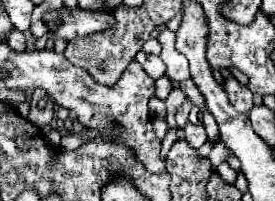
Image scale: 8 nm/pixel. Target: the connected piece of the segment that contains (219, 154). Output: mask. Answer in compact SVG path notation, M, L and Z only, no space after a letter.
M222 143L214 145L214 149L210 151L208 159L210 159L210 163L212 163L212 171L216 171L216 167L218 167L222 161L226 161L226 159L228 159L228 151L226 151L226 145L222 145Z

